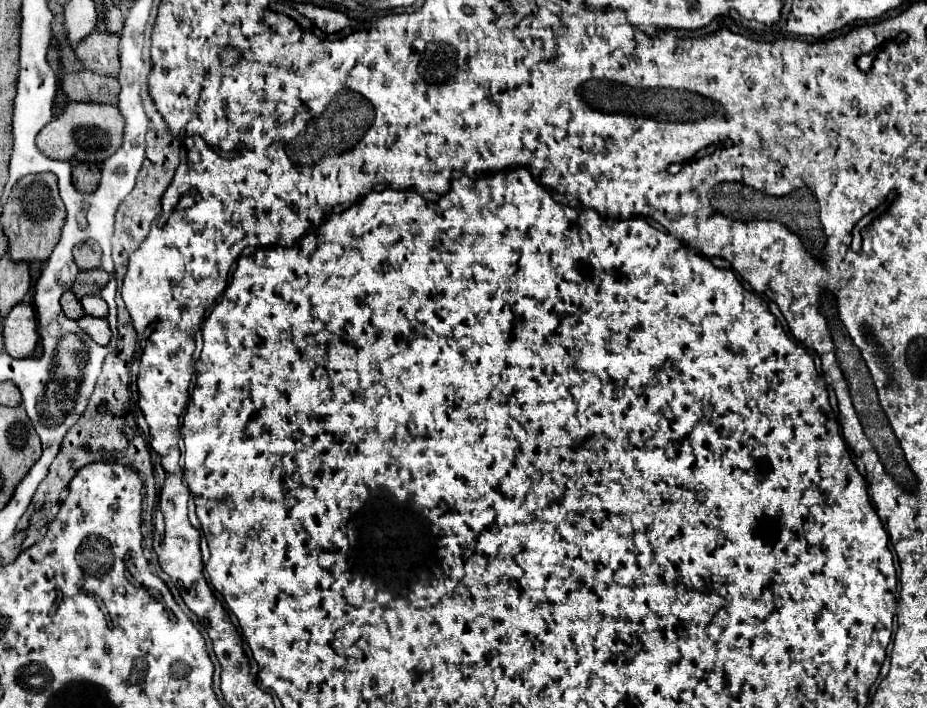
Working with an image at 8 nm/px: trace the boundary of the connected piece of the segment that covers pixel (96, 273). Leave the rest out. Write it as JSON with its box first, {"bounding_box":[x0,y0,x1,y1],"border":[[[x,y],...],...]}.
{"bounding_box":[72,269,110,299],"border":[[[90,269],[90,271],[80,271],[72,285],[72,293],[82,299],[86,295],[98,295],[100,289],[108,283],[110,275],[104,269]]]}

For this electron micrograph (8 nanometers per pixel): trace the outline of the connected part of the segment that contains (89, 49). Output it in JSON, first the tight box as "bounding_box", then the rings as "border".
{"bounding_box":[74,31,120,77],"border":[[[94,31],[86,39],[82,39],[74,47],[76,57],[84,65],[84,69],[94,71],[98,75],[116,77],[120,63],[118,63],[118,37],[108,31]]]}

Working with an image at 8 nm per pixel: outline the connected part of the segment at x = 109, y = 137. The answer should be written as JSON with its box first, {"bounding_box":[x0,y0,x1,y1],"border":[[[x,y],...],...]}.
{"bounding_box":[36,103,122,163],"border":[[[68,103],[64,113],[52,119],[36,137],[36,147],[50,159],[56,161],[78,161],[78,163],[102,163],[122,143],[122,115],[116,105],[96,103]]]}

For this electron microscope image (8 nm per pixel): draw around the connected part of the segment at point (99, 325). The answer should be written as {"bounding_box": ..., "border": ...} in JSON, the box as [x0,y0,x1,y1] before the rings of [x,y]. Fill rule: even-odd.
{"bounding_box":[78,315,110,345],"border":[[[84,315],[78,319],[78,327],[90,335],[92,341],[96,341],[98,345],[108,345],[110,341],[110,329],[108,329],[108,323],[106,319],[98,319],[98,317],[90,317],[90,315]]]}

